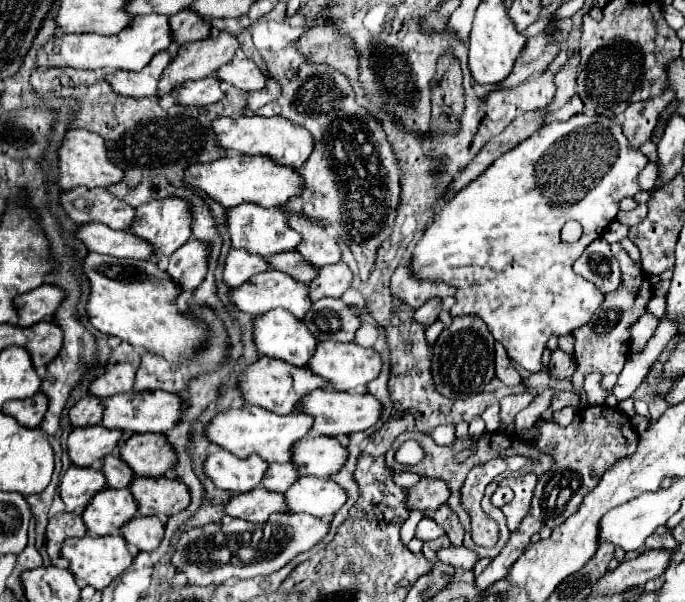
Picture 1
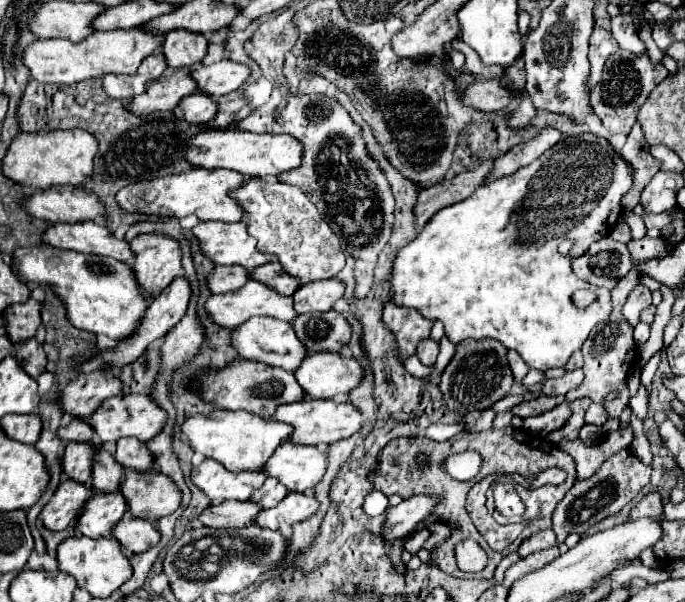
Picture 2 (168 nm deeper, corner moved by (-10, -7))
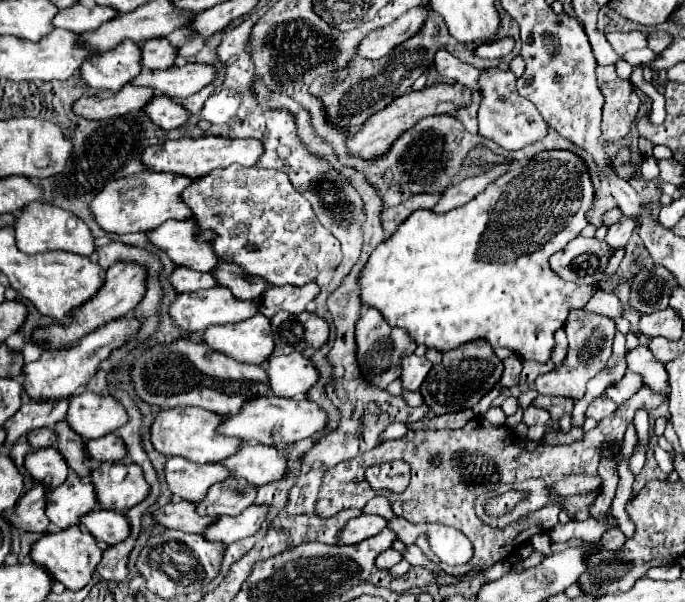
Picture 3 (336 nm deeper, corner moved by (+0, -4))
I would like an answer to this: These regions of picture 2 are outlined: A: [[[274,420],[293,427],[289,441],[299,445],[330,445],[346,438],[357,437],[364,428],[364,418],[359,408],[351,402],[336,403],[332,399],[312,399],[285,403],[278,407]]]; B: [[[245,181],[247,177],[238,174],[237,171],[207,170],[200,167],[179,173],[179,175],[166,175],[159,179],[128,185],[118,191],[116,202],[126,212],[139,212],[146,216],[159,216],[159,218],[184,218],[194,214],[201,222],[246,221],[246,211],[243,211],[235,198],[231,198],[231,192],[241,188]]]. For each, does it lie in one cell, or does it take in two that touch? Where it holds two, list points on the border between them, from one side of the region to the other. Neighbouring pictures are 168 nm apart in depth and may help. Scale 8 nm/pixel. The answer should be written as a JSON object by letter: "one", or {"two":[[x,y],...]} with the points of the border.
{"A":"one","B":"one"}

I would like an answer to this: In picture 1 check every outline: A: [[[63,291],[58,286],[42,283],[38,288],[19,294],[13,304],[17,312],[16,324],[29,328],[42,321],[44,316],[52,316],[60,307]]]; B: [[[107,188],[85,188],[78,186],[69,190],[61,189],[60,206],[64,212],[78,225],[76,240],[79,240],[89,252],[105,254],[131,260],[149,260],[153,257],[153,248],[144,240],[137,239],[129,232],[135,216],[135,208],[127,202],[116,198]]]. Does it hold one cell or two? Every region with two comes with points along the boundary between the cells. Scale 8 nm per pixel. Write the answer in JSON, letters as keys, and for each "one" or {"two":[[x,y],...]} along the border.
{"A":"one","B":{"two":[[78,225],[94,220],[113,229],[128,229]]}}

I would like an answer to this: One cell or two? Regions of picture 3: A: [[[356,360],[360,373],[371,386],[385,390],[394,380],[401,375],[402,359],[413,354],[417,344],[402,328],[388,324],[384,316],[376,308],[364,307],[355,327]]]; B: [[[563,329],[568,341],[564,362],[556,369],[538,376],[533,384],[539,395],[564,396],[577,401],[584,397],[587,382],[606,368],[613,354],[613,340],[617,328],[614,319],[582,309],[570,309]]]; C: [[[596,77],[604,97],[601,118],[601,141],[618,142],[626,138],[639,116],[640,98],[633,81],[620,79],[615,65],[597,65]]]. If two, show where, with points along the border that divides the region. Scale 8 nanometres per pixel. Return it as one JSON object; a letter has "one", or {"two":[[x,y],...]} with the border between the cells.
{"A":"one","B":"one","C":"one"}

